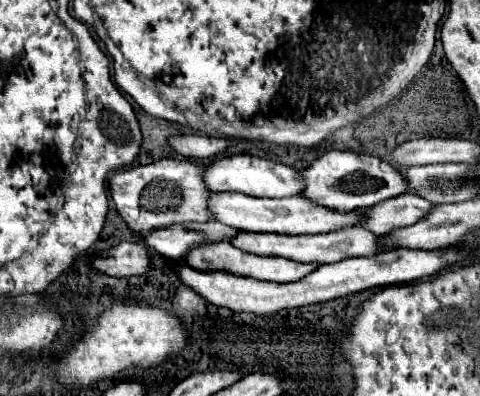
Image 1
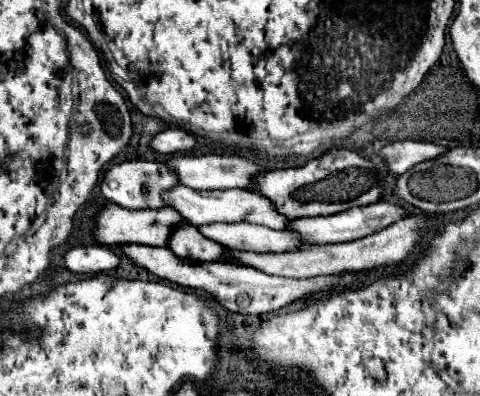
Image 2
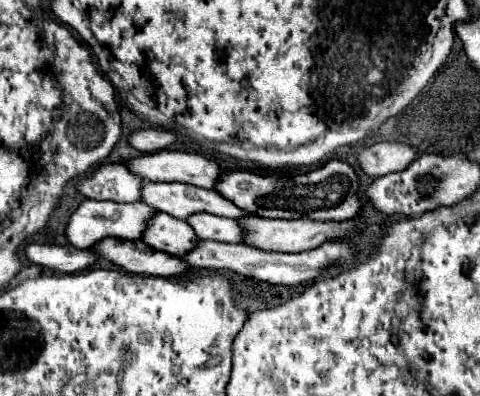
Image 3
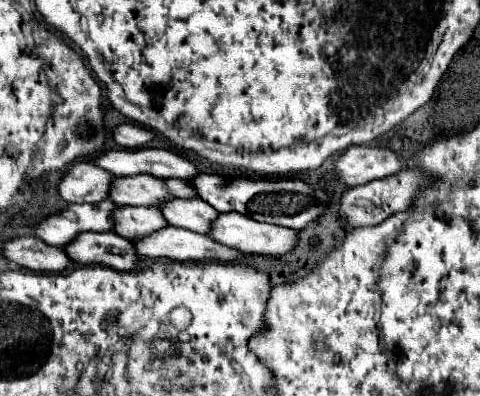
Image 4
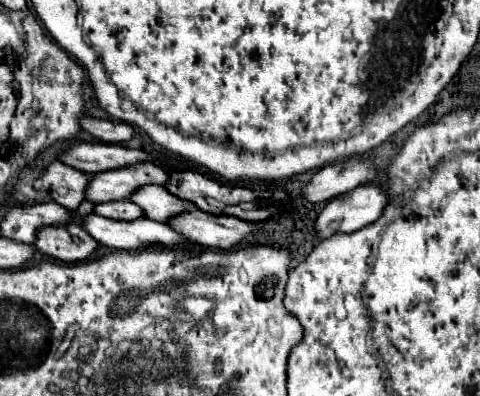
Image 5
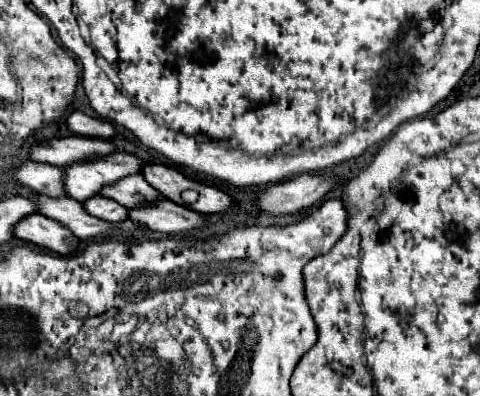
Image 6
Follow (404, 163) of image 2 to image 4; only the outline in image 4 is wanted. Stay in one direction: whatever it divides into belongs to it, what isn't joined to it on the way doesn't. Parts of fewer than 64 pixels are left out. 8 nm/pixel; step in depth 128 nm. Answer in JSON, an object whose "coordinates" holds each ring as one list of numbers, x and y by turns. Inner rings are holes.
{"coordinates":[[350,146,336,162,336,178,350,188,386,178,400,170,400,158,390,148,380,146]]}

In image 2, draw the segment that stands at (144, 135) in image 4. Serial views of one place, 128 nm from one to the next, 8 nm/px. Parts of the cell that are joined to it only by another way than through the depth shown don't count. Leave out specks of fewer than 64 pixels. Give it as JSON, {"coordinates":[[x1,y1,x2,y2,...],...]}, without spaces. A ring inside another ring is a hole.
{"coordinates":[[168,128,152,140,152,148,162,154,190,154,198,146,196,138,182,128]]}

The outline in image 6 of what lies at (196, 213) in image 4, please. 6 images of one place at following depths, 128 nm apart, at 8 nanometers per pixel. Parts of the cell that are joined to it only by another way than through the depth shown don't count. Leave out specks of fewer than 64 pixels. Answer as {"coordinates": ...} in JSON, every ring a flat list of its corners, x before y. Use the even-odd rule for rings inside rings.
{"coordinates":[[128,176,128,180,120,180,120,184,104,188,104,192,100,194,120,202,126,208,142,208,146,204,156,204,164,198,156,188,150,188,150,184,142,176]]}

